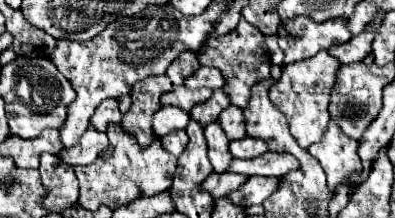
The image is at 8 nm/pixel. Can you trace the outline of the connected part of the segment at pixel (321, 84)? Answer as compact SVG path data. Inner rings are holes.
M327 50L317 52L313 58L307 58L305 62L293 62L289 66L283 66L281 78L269 88L269 100L277 110L281 110L289 122L291 134L299 142L301 148L309 148L313 142L325 134L329 124L329 94L335 82L335 72L339 70L341 62L327 54Z

